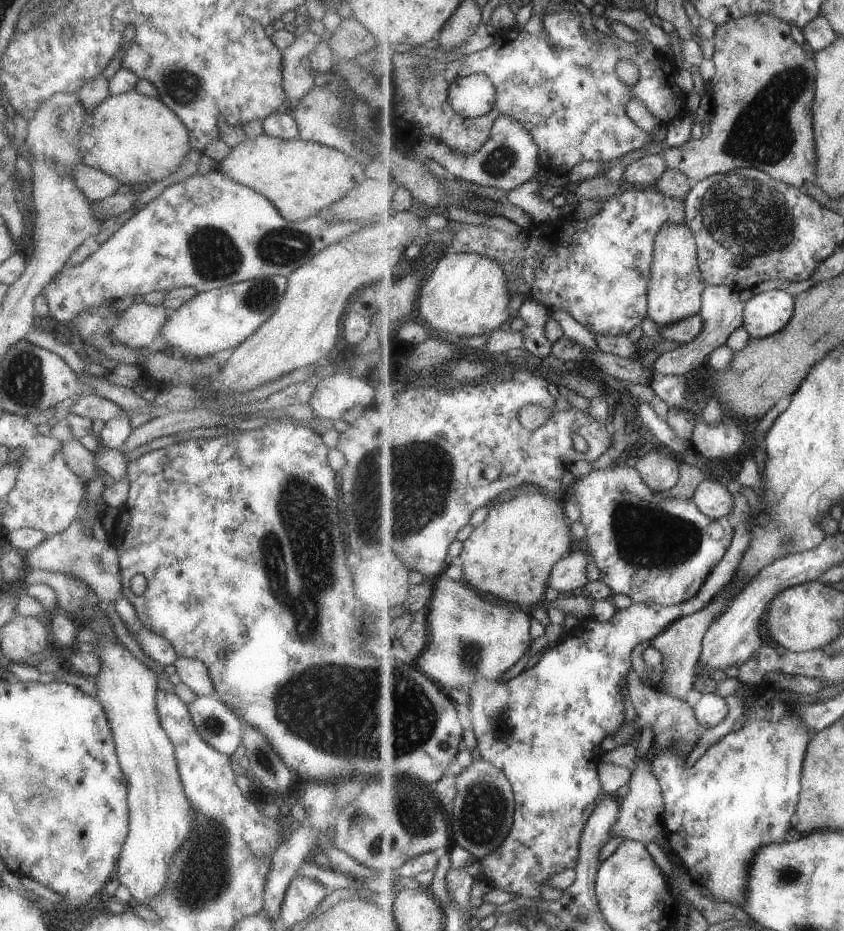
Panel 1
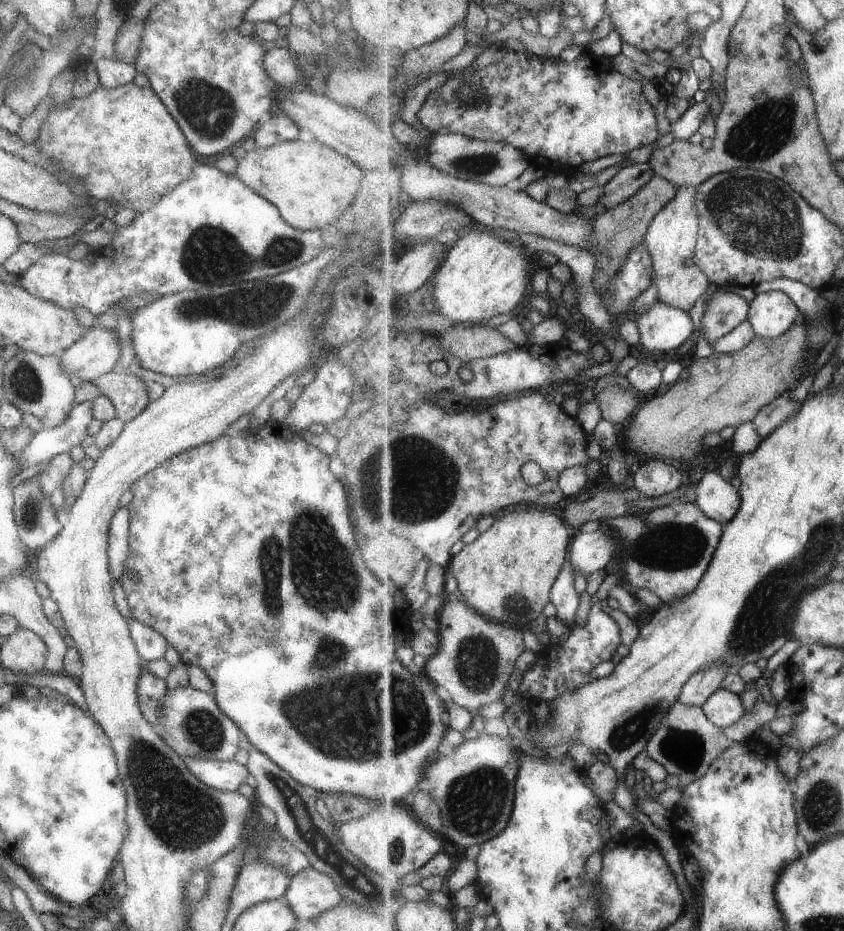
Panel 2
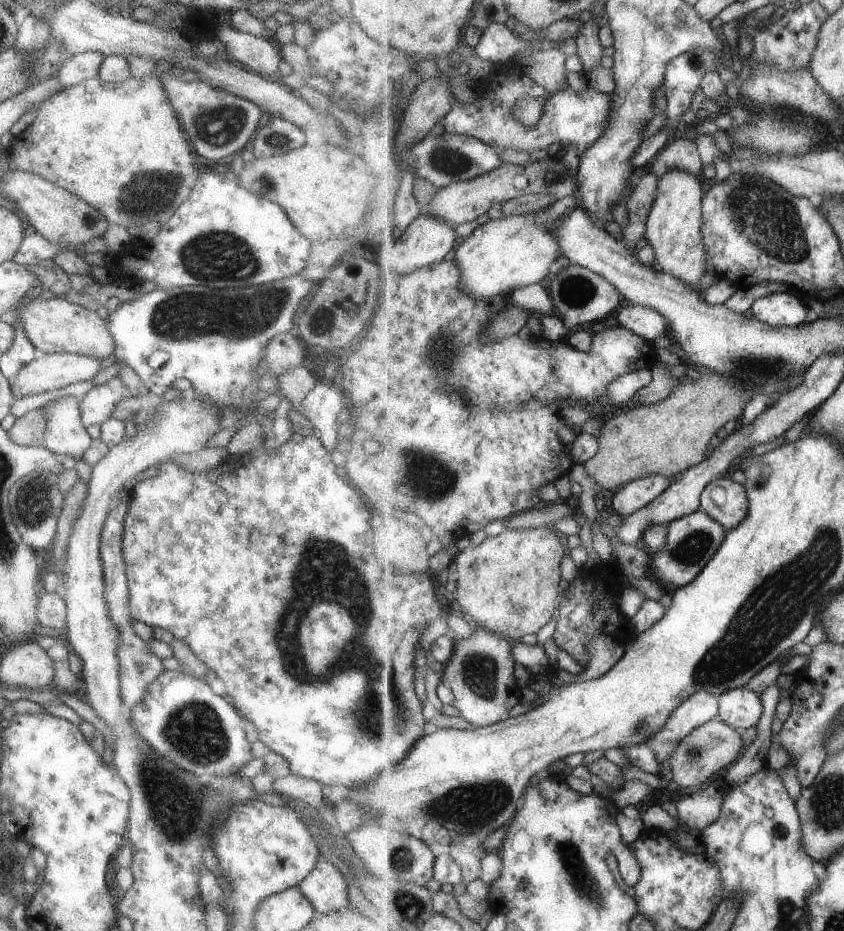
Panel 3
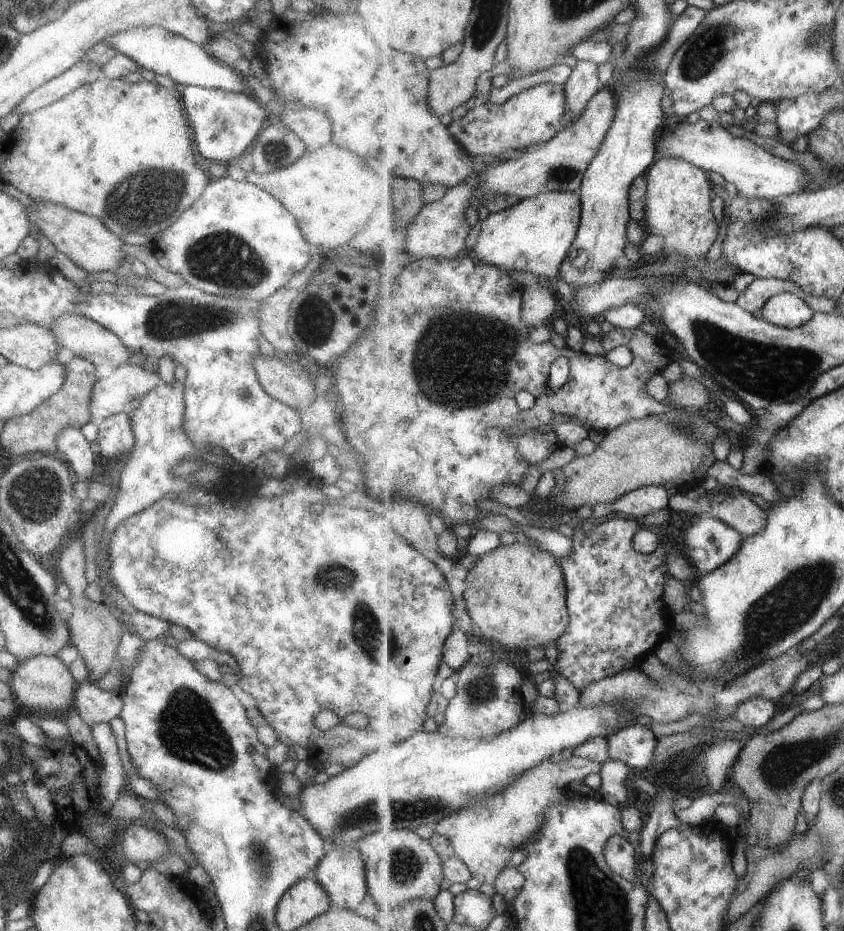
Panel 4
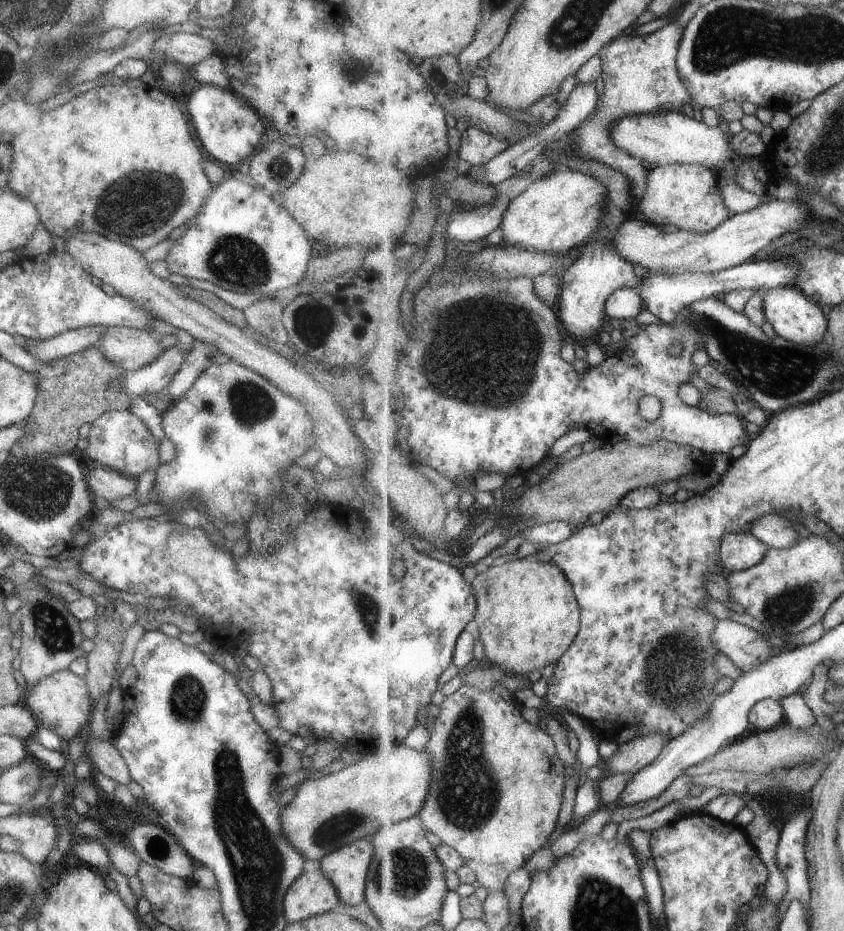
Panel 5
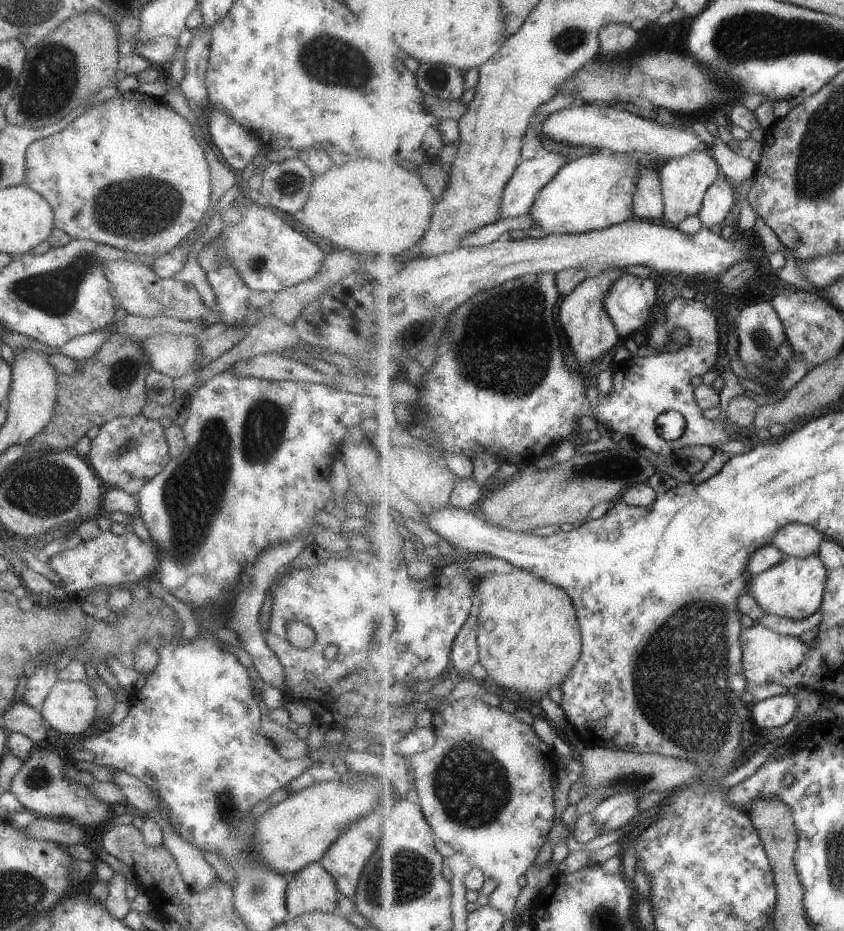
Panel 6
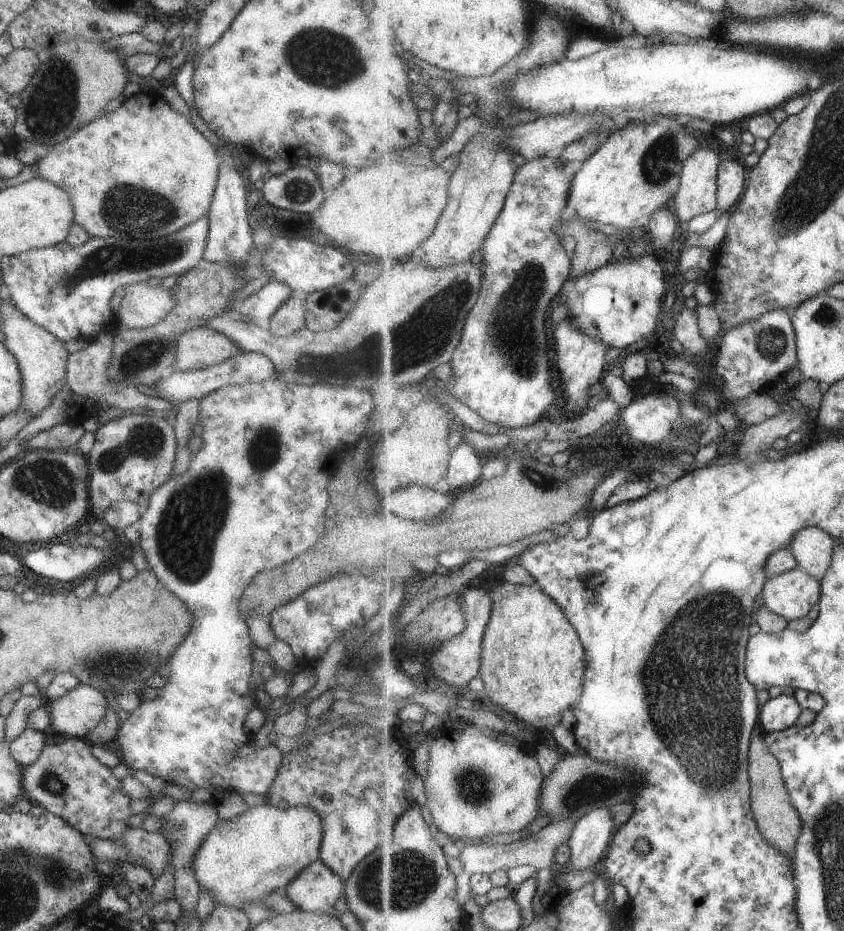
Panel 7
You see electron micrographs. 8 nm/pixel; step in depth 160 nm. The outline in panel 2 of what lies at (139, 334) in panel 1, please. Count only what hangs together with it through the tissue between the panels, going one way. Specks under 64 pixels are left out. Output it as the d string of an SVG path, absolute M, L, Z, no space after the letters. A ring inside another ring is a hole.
M91 329L68 346L59 357L60 369L67 378L75 376L82 382L114 370L119 339L115 330Z

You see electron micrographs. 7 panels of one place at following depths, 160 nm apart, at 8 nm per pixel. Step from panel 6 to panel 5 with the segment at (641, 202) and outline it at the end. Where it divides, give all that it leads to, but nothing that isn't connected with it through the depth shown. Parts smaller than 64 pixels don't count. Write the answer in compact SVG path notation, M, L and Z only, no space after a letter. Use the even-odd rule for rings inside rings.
M675 20L654 33L631 35L627 32L606 44L598 54L601 58L601 78L605 85L600 103L591 118L575 130L578 155L606 162L630 180L633 202L629 200L629 203L633 213L636 213L637 206L644 199L650 167L620 149L613 142L610 132L620 118L629 115L682 111L683 104L689 104L693 110L701 110L703 106L692 97L678 71L678 52L683 33L684 29Z

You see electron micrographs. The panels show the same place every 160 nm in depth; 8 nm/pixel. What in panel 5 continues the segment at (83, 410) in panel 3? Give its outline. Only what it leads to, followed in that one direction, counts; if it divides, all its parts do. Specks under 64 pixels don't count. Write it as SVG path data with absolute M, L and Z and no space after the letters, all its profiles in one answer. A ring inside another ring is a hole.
M173 345L170 346L149 364L134 371L125 371L122 389L132 397L159 393L173 380L187 353Z

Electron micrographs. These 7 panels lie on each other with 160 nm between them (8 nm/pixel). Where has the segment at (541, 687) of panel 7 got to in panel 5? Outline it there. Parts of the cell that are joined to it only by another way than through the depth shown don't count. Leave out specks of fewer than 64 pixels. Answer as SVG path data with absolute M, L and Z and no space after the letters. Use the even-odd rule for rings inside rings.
M531 557L513 558L502 564L481 568L471 582L477 598L477 610L473 618L478 627L478 641L492 664L497 664L507 676L527 678L533 670L543 670L560 661L571 648L582 625L582 607L574 586L566 574L551 563L542 563Z

